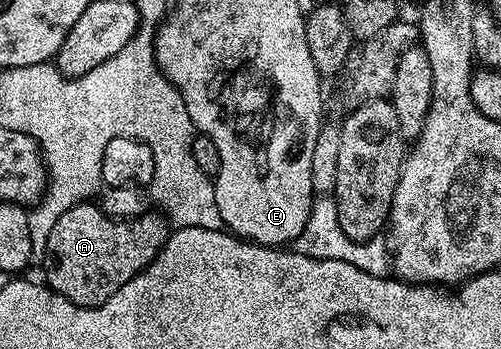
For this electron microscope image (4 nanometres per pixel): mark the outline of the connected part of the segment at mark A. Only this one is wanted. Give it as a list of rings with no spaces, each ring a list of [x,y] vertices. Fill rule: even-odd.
[[[92,201],[81,202],[75,208],[67,208],[63,216],[59,216],[55,228],[51,228],[51,236],[47,236],[45,245],[45,278],[49,289],[59,296],[71,300],[76,306],[101,306],[108,298],[115,296],[127,280],[131,280],[138,270],[146,270],[157,259],[157,253],[171,233],[170,223],[160,212],[146,212],[132,220],[108,218],[101,211],[100,205]]]

